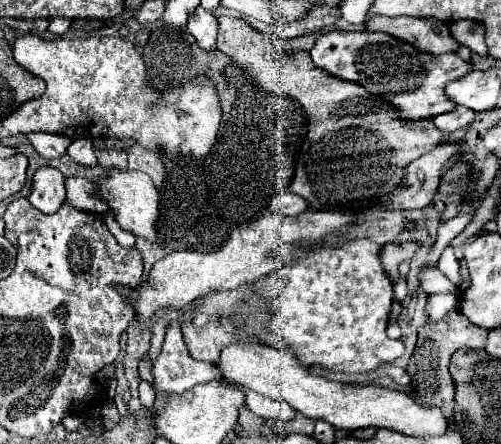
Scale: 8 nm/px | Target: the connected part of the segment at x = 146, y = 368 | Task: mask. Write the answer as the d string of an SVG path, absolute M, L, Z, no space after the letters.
M142 356L140 358L140 362L138 362L138 374L140 374L140 378L142 380L146 380L146 382L150 382L150 386L154 388L154 376L152 376L152 362L146 358L146 356Z

